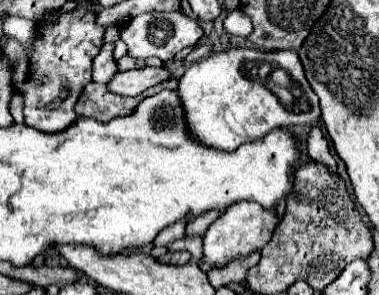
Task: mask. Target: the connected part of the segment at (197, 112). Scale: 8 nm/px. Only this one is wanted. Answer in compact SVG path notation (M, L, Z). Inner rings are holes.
M230 47L218 53L210 53L198 63L192 63L188 71L180 77L178 93L186 111L186 121L190 123L192 135L216 149L234 151L246 141L266 135L274 127L320 127L320 103L314 95L314 89L304 77L302 63L296 51L256 51L248 47ZM264 69L290 69L290 77L296 79L306 97L304 109L294 113L288 111L280 99L268 89Z

